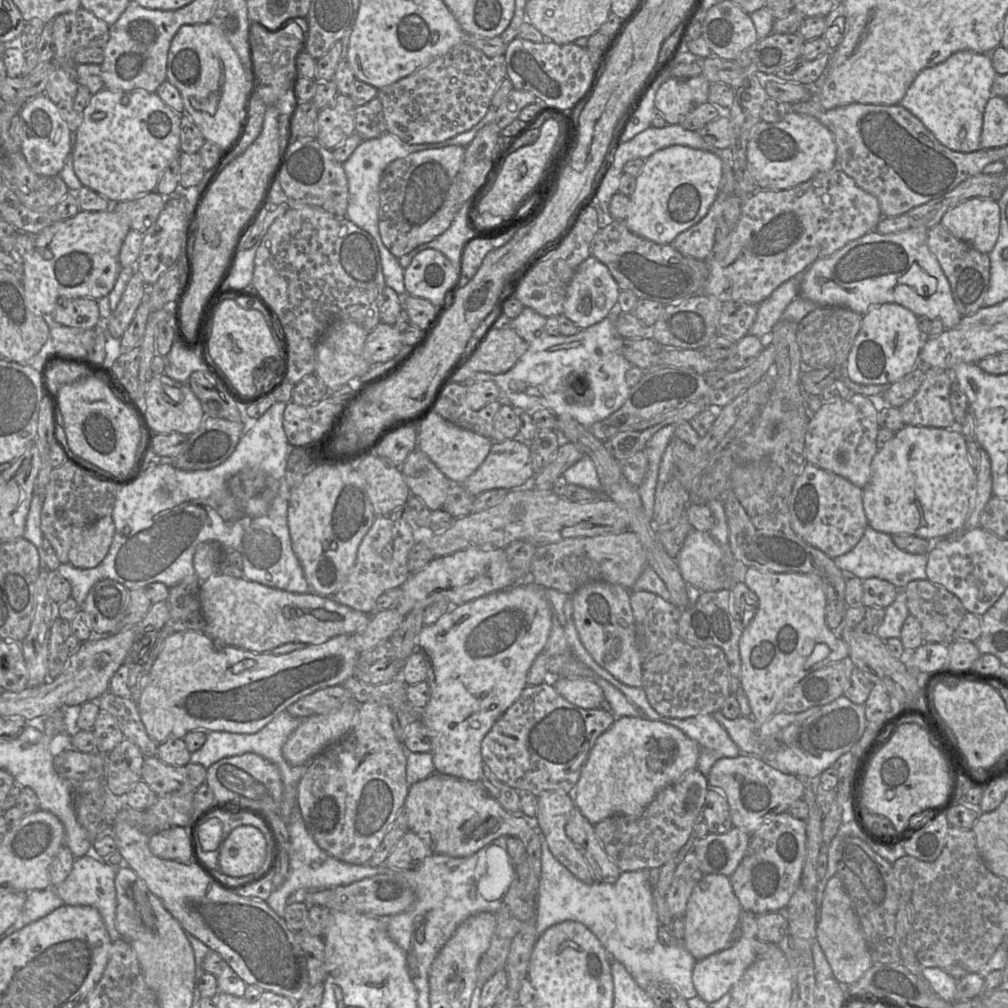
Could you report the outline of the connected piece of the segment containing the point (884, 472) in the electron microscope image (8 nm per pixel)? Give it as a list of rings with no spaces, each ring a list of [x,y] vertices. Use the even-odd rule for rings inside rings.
[[[904,426],[875,454],[870,480],[862,492],[868,525],[876,531],[891,536],[913,535],[931,542],[959,532],[977,492],[977,475],[968,455],[965,436],[950,427]]]

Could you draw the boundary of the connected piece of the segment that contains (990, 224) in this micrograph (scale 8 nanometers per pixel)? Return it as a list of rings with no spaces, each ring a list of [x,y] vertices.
[[[970,198],[948,210],[940,224],[959,240],[989,254],[999,236],[1000,207],[992,199]]]

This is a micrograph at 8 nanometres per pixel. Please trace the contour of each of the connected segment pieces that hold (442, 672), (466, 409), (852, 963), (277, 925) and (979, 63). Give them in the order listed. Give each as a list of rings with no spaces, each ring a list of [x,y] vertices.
[[[529,578],[522,584],[452,607],[434,624],[423,626],[413,652],[420,652],[427,663],[426,682],[431,698],[421,710],[420,720],[430,731],[435,772],[469,782],[481,780],[484,766],[482,740],[527,686],[529,669],[548,640],[552,625],[550,608],[545,587]]]
[[[448,382],[432,411],[464,429],[492,438],[494,417],[503,403],[502,400],[492,401],[479,410],[473,410],[466,400],[466,385]]]
[[[836,875],[828,880],[823,892],[821,918],[816,926],[816,940],[831,966],[833,977],[843,987],[857,982],[873,965],[870,951],[850,898],[842,881]]]
[[[116,816],[112,830],[125,865],[145,882],[187,933],[217,952],[246,984],[285,996],[295,1003],[304,997],[310,983],[298,933],[266,901],[233,894],[219,887],[190,861],[155,856],[148,847],[151,834],[144,834],[136,827],[118,821]]]
[[[967,50],[958,51],[944,62],[919,72],[899,104],[917,117],[935,138],[948,149],[964,153],[974,152],[981,148],[983,114],[992,95],[991,88],[996,75],[989,54],[974,53]]]

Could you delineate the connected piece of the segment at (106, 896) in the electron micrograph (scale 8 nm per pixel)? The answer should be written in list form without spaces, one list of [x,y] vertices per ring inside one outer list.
[[[86,854],[75,858],[68,877],[57,887],[52,887],[64,904],[72,906],[85,905],[97,909],[104,921],[111,941],[121,939],[115,925],[117,900],[114,879],[118,867],[106,864],[103,861],[97,861]]]

